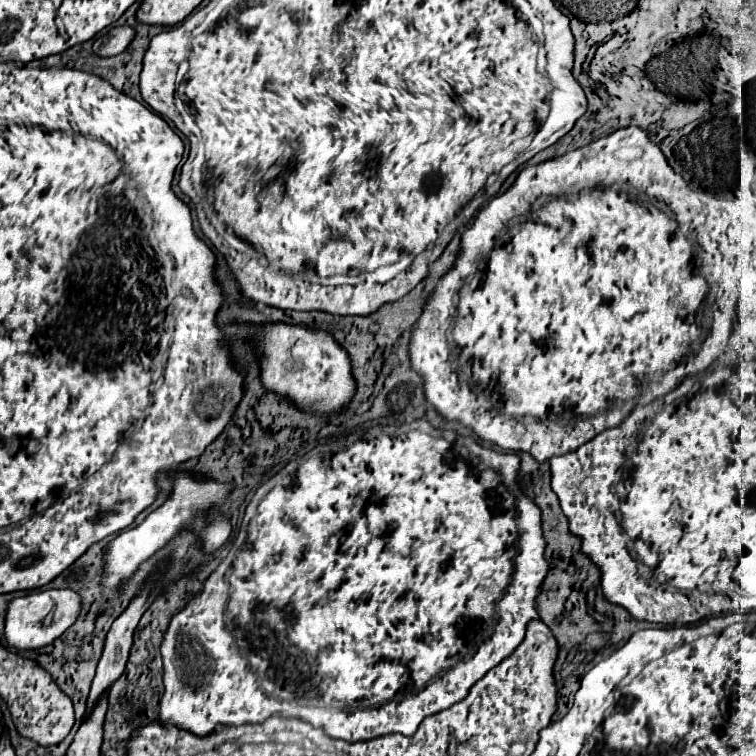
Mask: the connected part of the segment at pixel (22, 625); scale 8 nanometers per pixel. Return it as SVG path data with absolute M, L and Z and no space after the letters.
M47 589L13 599L5 619L5 639L17 649L39 649L59 639L79 617L81 595L71 589Z

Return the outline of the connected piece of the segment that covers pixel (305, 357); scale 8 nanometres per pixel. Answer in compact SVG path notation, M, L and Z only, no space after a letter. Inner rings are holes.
M285 323L261 327L257 349L261 351L261 381L265 389L287 395L297 407L311 413L331 413L343 409L355 395L355 379L347 351L325 331L293 327Z

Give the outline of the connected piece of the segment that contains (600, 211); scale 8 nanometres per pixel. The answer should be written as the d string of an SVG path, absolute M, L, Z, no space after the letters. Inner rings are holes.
M633 125L619 129L563 157L545 161L535 167L527 167L523 173L525 175L521 175L507 193L491 199L485 207L481 208L472 226L461 235L457 263L447 273L447 277L443 277L439 283L435 284L433 292L427 298L427 303L413 327L409 353L411 353L413 369L425 379L427 401L435 405L435 409L445 419L449 421L457 419L465 427L471 427L481 439L495 443L497 447L505 451L527 451L539 463L543 463L555 455L575 451L577 447L591 441L595 435L599 435L607 427L617 427L631 413L635 405L651 403L655 397L661 397L667 391L673 391L685 375L705 371L721 355L727 341L727 327L715 329L715 325L719 327L719 323L715 323L719 319L709 299L719 297L719 291L725 291L725 297L719 297L719 299L727 307L727 317L733 317L731 311L735 307L737 287L721 289L719 285L705 281L705 275L701 273L703 269L701 269L699 253L695 247L697 223L707 223L707 217L703 219L703 215L699 213L699 209L703 207L699 207L697 203L697 201L703 201L705 193L701 189L693 191L687 187L683 177L677 175L667 165L667 159L663 157L661 149L647 137L643 129ZM478 272L481 273L479 285L477 285L477 277L466 283L467 277L473 277Z

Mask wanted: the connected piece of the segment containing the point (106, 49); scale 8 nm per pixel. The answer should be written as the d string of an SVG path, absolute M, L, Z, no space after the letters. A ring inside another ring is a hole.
M129 25L109 29L109 35L101 35L93 43L93 51L101 57L111 57L123 53L135 37L135 29Z

